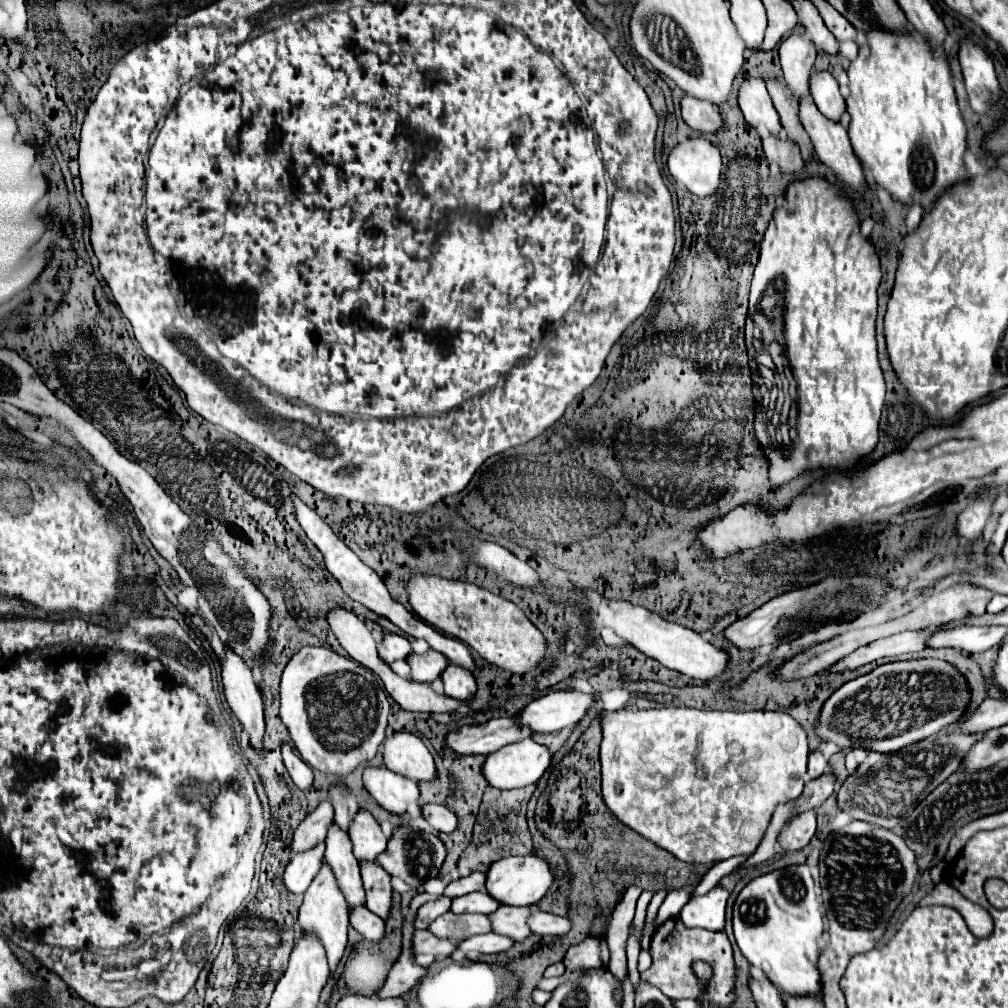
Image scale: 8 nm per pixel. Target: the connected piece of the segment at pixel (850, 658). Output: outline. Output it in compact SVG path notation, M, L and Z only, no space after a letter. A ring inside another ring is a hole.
M928 630L905 631L881 640L875 640L867 646L857 648L855 652L847 654L843 660L839 660L835 666L831 666L825 672L843 672L843 670L855 670L866 664L875 662L881 658L898 657L904 654L913 654L925 649L925 638L931 634Z

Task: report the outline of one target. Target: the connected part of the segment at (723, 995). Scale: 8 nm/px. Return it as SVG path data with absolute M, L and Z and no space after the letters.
M679 917L668 919L661 924L651 940L651 958L653 964L649 970L645 970L641 976L645 982L655 984L665 996L669 998L701 998L703 988L699 986L691 964L695 960L705 960L713 966L713 978L707 986L707 1000L709 1004L717 1006L729 1006L733 1002L733 982L735 982L735 964L733 964L733 950L731 942L725 932L711 932L703 928L685 928Z

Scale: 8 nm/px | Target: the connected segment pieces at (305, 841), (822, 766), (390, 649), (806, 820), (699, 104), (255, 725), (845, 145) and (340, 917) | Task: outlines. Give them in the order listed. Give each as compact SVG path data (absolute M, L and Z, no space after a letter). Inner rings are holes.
M325 800L297 826L291 840L291 854L299 854L321 844L327 836L327 828L331 822L333 822L333 808L331 802Z
M813 750L809 752L809 778L815 778L815 776L821 776L823 772L827 772L829 766L827 766L827 760L825 756L821 754L821 750Z
M385 634L379 646L379 656L391 664L395 660L405 660L405 656L411 654L411 644L405 636L399 634Z
M807 810L797 816L791 816L785 822L777 842L785 852L795 852L807 846L813 834L815 834L815 810Z
M689 94L681 98L681 116L691 128L699 132L713 132L723 126L719 110L709 100L693 98Z
M225 648L225 666L223 666L223 688L225 698L243 730L249 734L249 742L255 750L263 752L263 734L265 734L265 718L263 718L263 700L259 686L253 680L251 668L239 660L229 648Z
M801 98L801 100L799 100L799 120L801 120L803 128L807 130L811 142L813 142L813 146L815 146L815 154L819 156L819 160L821 160L823 164L827 164L827 166L835 172L837 180L839 180L843 186L849 186L851 190L863 190L863 188L865 188L865 176L863 176L863 170L861 170L861 162L859 162L857 156L853 154L853 148L851 148L847 130L845 130L839 122L825 118L825 116L817 110L817 106L815 106L815 102L813 102L811 98Z
M323 860L319 874L313 878L311 886L307 888L305 896L303 896L303 904L299 908L299 930L301 932L315 932L319 936L319 940L325 946L327 958L329 958L329 966L331 972L335 970L335 966L339 964L345 946L347 946L347 928L349 928L349 908L347 908L347 900L343 896L343 892L339 890L337 878L331 872L331 866Z

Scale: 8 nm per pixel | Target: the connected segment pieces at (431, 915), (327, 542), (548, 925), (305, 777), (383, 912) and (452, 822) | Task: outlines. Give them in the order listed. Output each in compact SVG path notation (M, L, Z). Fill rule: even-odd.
M445 896L437 898L437 900L433 900L433 902L425 902L425 904L417 910L417 916L415 916L415 922L413 922L415 930L427 928L427 924L431 924L437 916L449 912L449 906L451 906L451 898L445 898Z
M291 494L291 500L293 500L293 506L295 506L297 522L299 522L301 528L305 530L307 538L319 548L319 552L321 552L323 558L325 558L325 566L327 566L327 570L335 576L335 580L341 584L343 592L345 592L351 600L363 604L365 608L373 610L373 612L379 614L379 616L389 618L389 620L391 620L395 626L399 626L407 636L427 640L427 644L429 644L433 650L441 652L441 654L447 656L451 662L455 662L455 664L459 664L459 666L463 666L463 668L467 668L467 670L475 670L471 652L469 652L469 648L467 648L461 640L455 640L455 638L451 638L451 636L445 636L443 632L435 630L433 626L425 624L425 622L419 620L415 614L411 614L405 606L401 606L399 602L395 602L395 600L389 596L389 592L387 592L383 580L377 576L377 572L371 570L369 566L365 566L365 564L357 558L357 554L355 554L351 548L347 548L347 546L333 534L333 530L325 524L325 520L323 520L315 510L311 510L307 504L303 504L295 494Z
M535 910L531 912L529 920L527 920L527 926L531 928L533 934L565 934L571 926L569 926L569 920L567 918L561 918L561 916L555 916L555 914L549 914L549 912L543 912L543 910Z
M287 742L281 744L281 756L283 756L283 764L285 764L291 780L295 782L295 786L301 790L309 788L313 784L313 770L293 752L293 748Z
M363 860L359 866L365 888L365 906L385 920L391 908L391 894L393 894L391 876L377 862Z
M425 804L423 818L437 830L437 832L453 832L457 828L457 816L443 804Z

